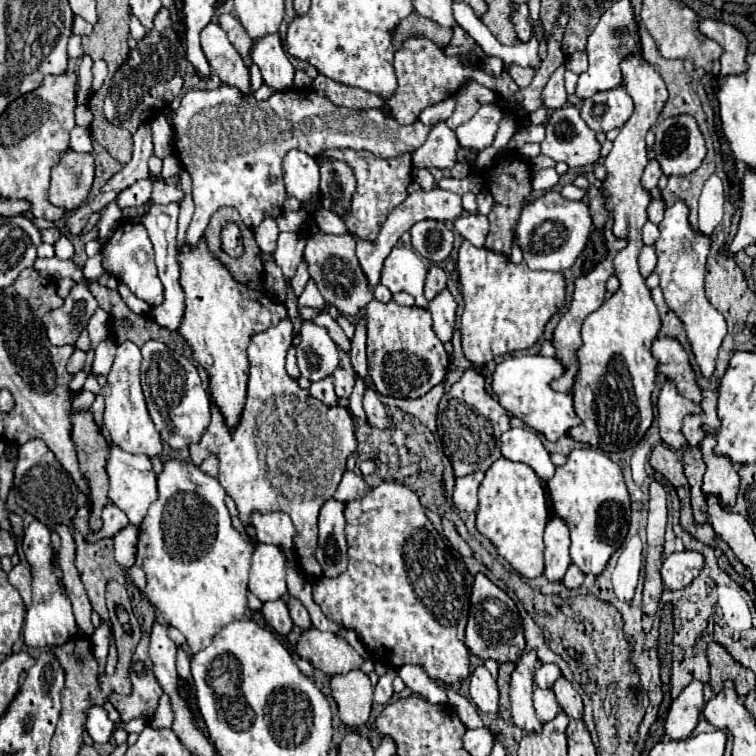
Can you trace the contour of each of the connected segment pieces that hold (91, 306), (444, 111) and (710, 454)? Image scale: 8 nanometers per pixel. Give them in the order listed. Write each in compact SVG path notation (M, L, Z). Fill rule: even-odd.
M76 282L64 300L62 308L44 316L48 338L52 344L74 344L82 328L86 328L90 316L96 312L98 302L92 296L86 282Z
M446 98L434 106L428 106L426 110L420 112L418 120L422 120L424 124L438 124L442 120L446 120L446 116L450 116L450 112L454 110L454 98Z
M708 434L700 442L702 460L708 466L706 474L704 474L702 490L704 490L704 494L718 496L724 504L734 504L738 488L740 488L740 476L734 470L728 456L714 454L714 446L716 446L716 438L712 434Z

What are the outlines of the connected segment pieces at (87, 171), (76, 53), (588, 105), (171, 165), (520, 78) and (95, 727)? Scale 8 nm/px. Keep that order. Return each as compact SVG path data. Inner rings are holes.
M68 150L60 164L52 168L52 182L48 200L64 210L72 212L86 202L94 180L94 158Z
M72 36L68 42L68 56L70 58L82 58L84 56L84 48L82 48L82 38L80 36Z
M620 86L614 90L598 92L582 102L582 120L594 132L608 132L612 128L622 128L634 110L630 94Z
M170 155L164 158L161 176L168 178L174 175L180 176L181 167L178 164L178 160L174 156Z
M510 66L508 68L510 76L514 78L514 82L518 84L518 88L528 88L534 74L536 74L536 68L522 68L522 66Z
M100 706L90 708L88 712L88 720L86 720L86 730L92 736L94 742L104 744L110 740L112 732L114 732L114 722L108 718L108 712Z

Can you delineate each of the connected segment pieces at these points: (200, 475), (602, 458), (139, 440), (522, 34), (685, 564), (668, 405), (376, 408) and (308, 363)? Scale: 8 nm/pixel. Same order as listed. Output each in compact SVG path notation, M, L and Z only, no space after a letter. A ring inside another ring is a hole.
M168 458L162 464L162 472L158 474L158 500L150 506L140 526L136 564L144 570L148 580L144 596L170 626L178 628L186 636L192 656L206 648L220 628L240 620L248 606L246 584L254 544L248 544L244 536L234 530L224 498L226 490L222 484L202 472L200 466L178 458Z
M592 448L572 450L568 462L556 468L554 478L548 482L554 512L570 524L570 556L582 572L598 576L610 554L620 546L626 536L630 516L630 496L624 484L622 468L606 454Z
M126 340L126 342L118 344L116 360L108 374L108 384L102 388L102 394L106 400L104 430L108 432L110 440L126 452L158 456L162 450L162 440L160 440L160 434L154 428L154 422L150 420L148 410L146 410L144 394L140 388L140 362L142 362L142 354L134 342Z
M520 4L518 10L512 16L516 32L518 32L518 40L520 42L528 42L532 38L532 20L528 14L528 4Z
M682 550L666 556L662 564L662 580L668 590L680 590L688 586L704 568L704 556L694 550Z
M666 380L666 384L662 386L662 392L658 396L656 406L658 406L662 440L674 450L686 446L686 438L682 434L682 420L684 420L686 414L702 412L700 404L696 404L696 402L684 398L682 394L678 394L676 384L672 380Z
M366 388L364 390L364 400L362 400L362 406L364 406L364 412L366 412L366 418L370 424L378 426L378 428L388 428L388 420L386 420L386 406L378 400L376 392L372 388Z
M312 320L302 322L302 338L296 348L300 374L316 382L332 374L338 366L338 348L330 338L328 330L314 324Z

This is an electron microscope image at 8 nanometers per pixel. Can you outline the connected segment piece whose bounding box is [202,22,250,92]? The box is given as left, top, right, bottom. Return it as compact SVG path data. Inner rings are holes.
M210 22L202 30L202 50L212 72L218 74L224 84L250 92L250 70L218 22Z

